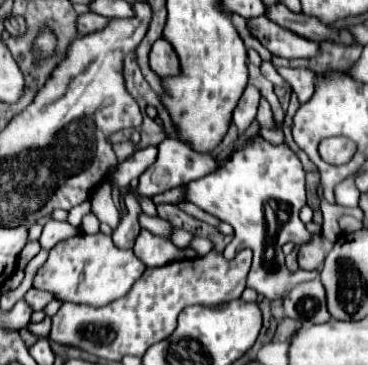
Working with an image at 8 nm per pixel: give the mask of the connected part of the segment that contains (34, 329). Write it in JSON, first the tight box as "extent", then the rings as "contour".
{"extent":[27,318,51,338],"contour":[[[45,318],[43,322],[39,322],[39,324],[29,324],[27,326],[27,330],[33,334],[33,336],[37,336],[37,338],[47,338],[49,336],[49,328],[51,328],[51,318]]]}

